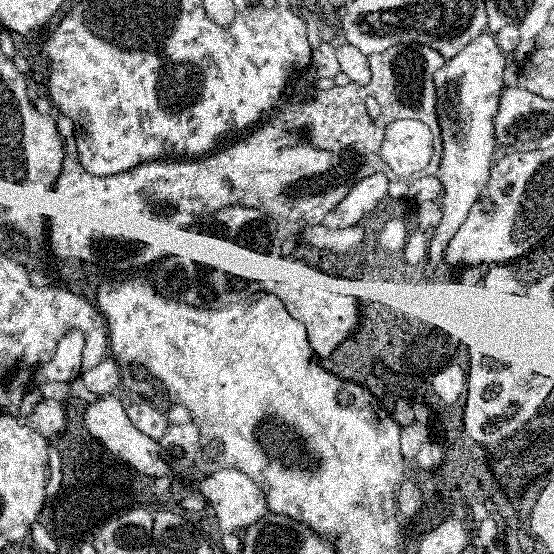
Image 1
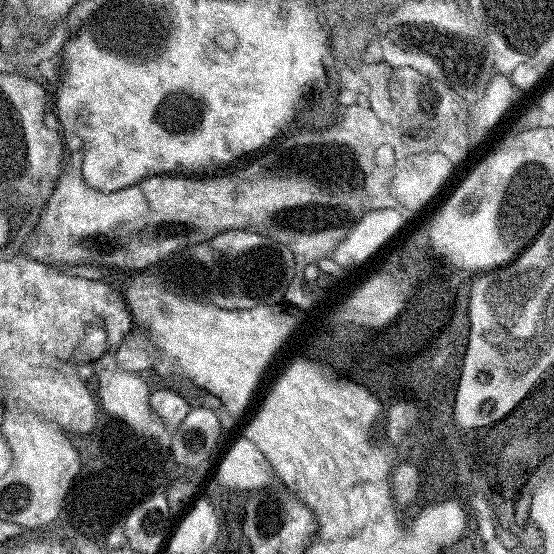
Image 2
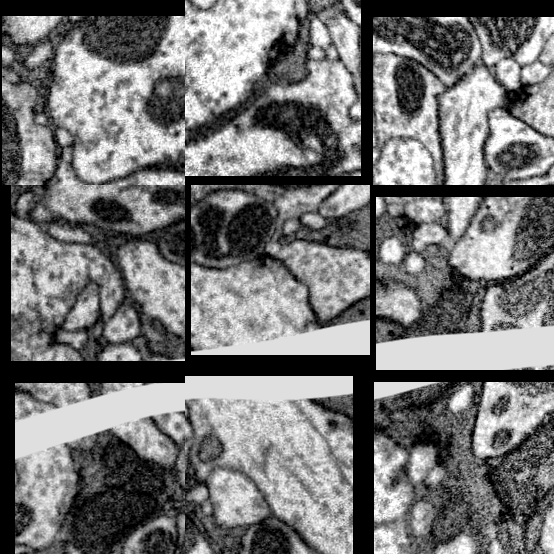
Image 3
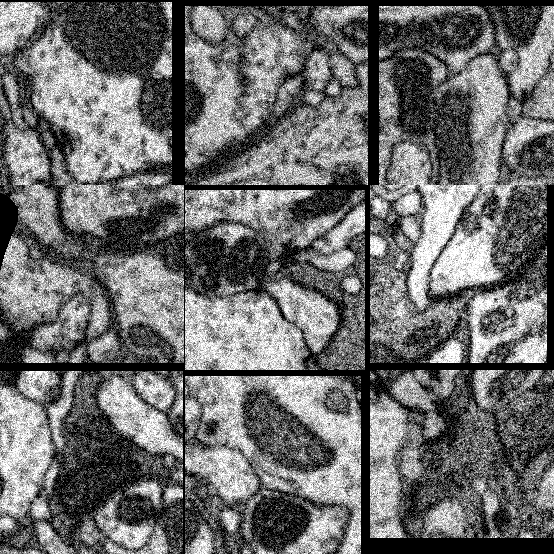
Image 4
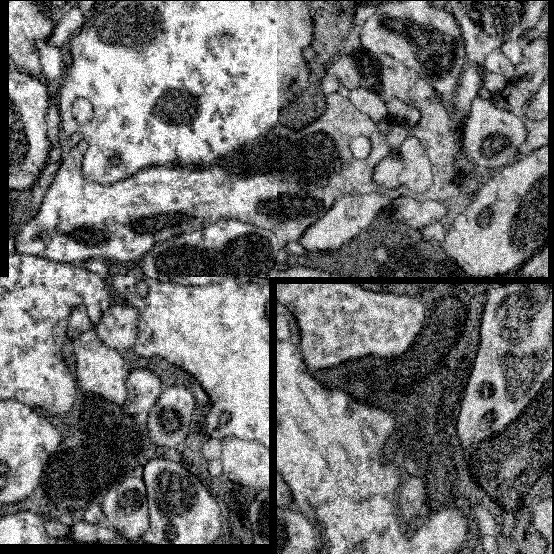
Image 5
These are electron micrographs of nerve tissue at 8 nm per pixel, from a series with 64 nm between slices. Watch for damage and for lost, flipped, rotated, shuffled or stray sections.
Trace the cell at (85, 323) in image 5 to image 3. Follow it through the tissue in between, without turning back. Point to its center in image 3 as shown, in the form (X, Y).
(86, 314)

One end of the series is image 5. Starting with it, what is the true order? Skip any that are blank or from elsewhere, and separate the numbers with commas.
5, 2, 3, 1, 4

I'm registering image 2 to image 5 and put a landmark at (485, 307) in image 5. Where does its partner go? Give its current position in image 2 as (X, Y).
(476, 291)

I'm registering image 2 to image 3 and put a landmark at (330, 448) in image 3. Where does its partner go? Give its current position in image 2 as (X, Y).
(320, 401)

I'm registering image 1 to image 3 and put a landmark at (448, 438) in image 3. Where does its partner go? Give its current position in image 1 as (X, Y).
(437, 419)

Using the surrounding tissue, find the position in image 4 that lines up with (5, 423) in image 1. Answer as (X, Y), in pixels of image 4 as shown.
(11, 399)

